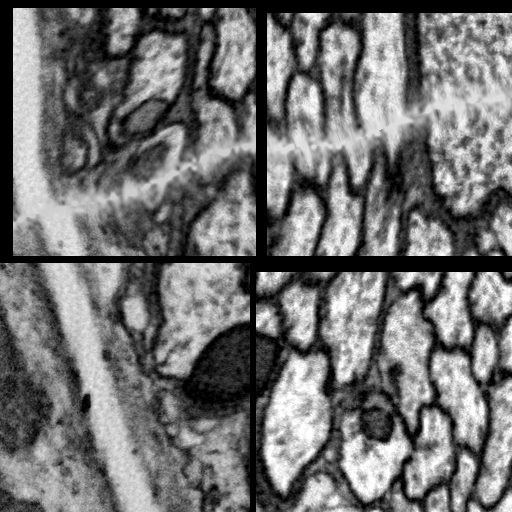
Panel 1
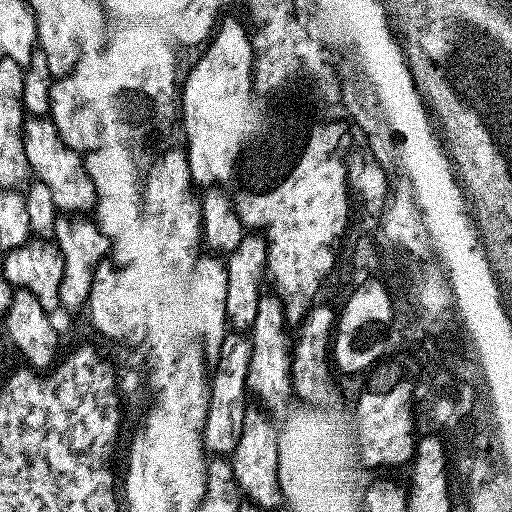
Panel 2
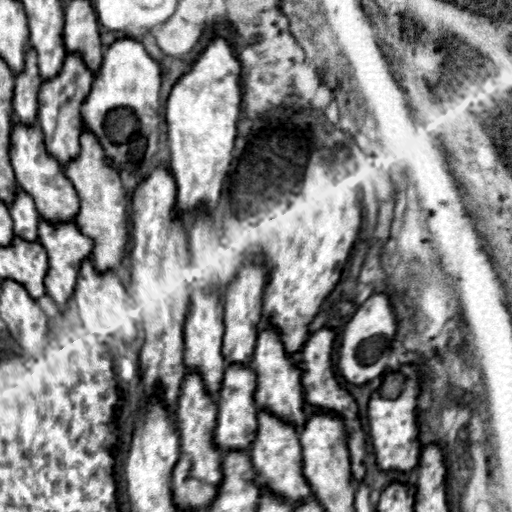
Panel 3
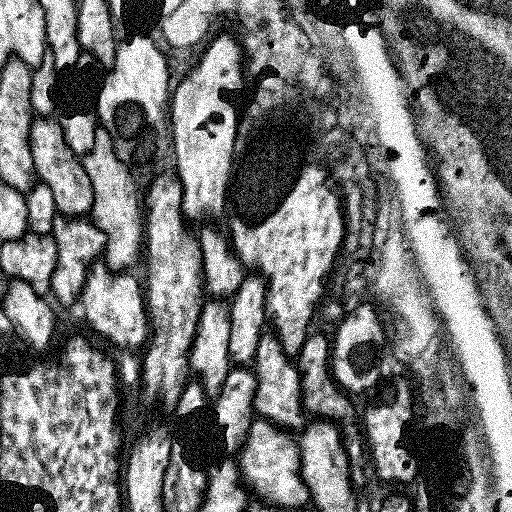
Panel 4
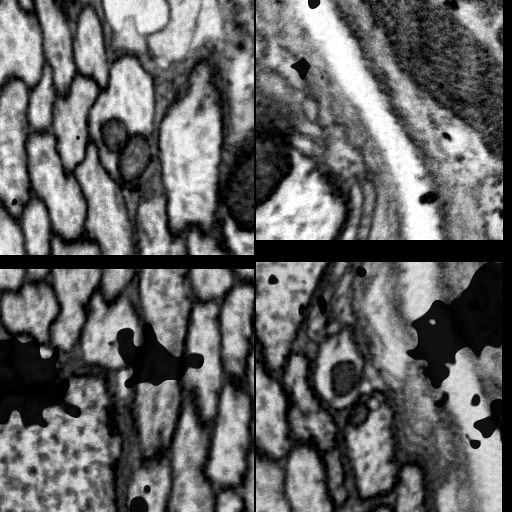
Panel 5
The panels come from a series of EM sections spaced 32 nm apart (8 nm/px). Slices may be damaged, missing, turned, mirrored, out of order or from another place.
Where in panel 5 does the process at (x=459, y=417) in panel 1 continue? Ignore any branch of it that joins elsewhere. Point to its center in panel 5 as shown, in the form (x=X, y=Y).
(x=66, y=204)

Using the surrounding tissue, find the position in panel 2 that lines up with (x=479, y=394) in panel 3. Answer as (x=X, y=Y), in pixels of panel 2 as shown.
(x=476, y=386)

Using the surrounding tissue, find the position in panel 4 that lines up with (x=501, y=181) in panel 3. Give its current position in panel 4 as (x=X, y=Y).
(x=489, y=186)

